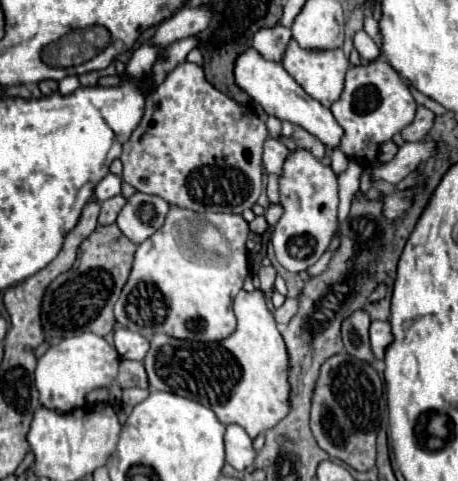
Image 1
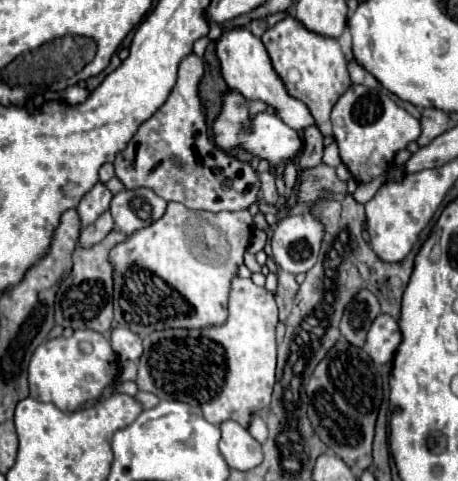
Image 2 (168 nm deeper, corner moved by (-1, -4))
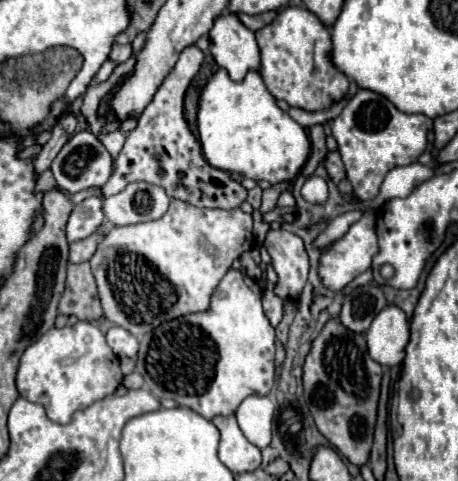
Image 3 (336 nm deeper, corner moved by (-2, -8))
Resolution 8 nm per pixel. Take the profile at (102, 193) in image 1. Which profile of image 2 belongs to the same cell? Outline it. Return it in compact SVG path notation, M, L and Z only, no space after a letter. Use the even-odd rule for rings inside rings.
M99 182L95 184L79 202L77 212L81 218L81 226L89 226L93 224L103 212L109 210L109 202L111 202L113 194Z

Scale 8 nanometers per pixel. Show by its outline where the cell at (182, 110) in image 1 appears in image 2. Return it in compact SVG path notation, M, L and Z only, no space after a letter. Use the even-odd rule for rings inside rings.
M193 52L187 54L179 64L177 84L165 104L139 126L127 148L115 156L115 176L127 190L145 186L167 202L181 202L193 210L221 212L249 208L257 200L259 178L247 162L237 160L211 142L197 96L201 76L203 60Z

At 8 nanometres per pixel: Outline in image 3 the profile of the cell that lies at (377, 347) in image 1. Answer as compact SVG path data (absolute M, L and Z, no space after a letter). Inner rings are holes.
M386 306L366 332L368 352L382 366L398 366L406 356L410 340L408 320L396 306Z

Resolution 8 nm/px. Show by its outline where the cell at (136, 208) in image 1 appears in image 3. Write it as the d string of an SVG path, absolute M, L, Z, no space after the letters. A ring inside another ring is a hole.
M128 184L124 192L104 198L104 214L114 226L158 220L168 210L168 196L154 184Z

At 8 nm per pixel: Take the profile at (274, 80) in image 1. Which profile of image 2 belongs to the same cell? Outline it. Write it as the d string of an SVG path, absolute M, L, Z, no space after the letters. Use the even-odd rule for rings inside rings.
M247 28L223 30L221 36L215 40L215 52L221 62L221 72L223 72L223 78L229 88L239 90L247 100L267 102L269 106L273 106L277 110L277 116L295 130L303 130L309 124L315 124L307 106L301 100L289 96L287 90L283 88L283 82L279 80L279 76L275 76L275 72L271 72L271 60L267 56L267 50L263 48L263 42L257 36L253 36Z

